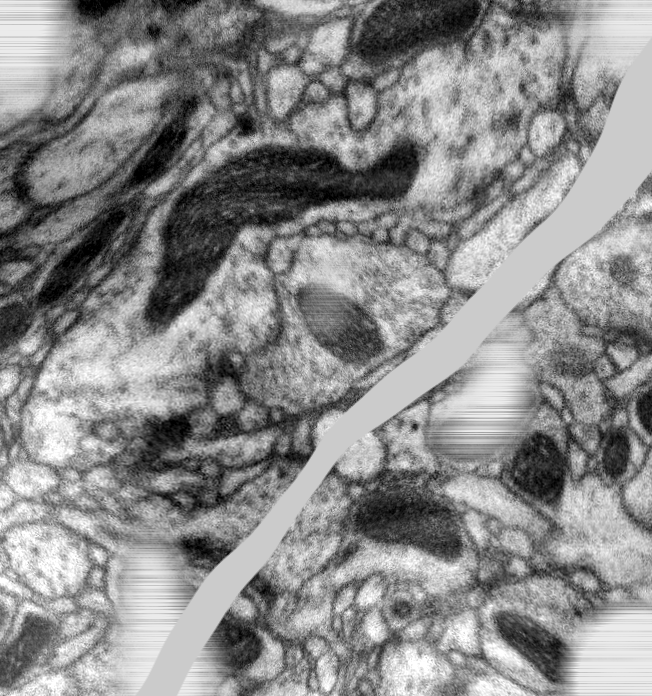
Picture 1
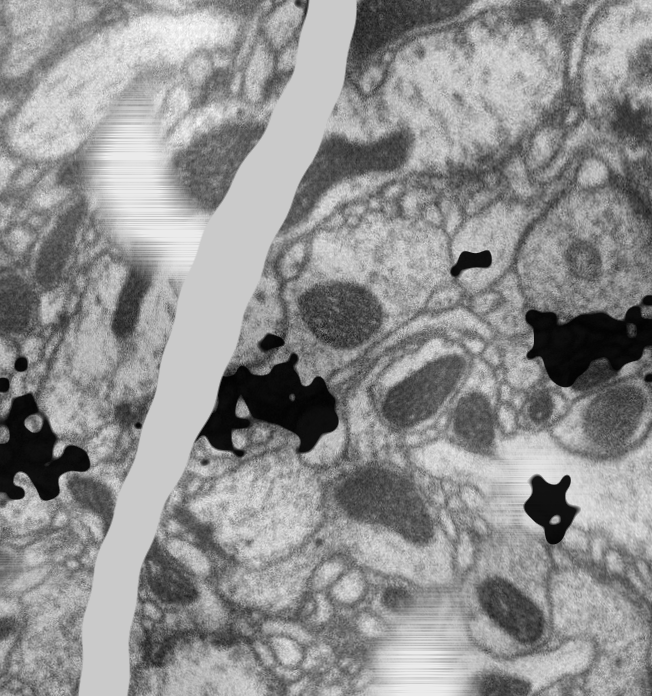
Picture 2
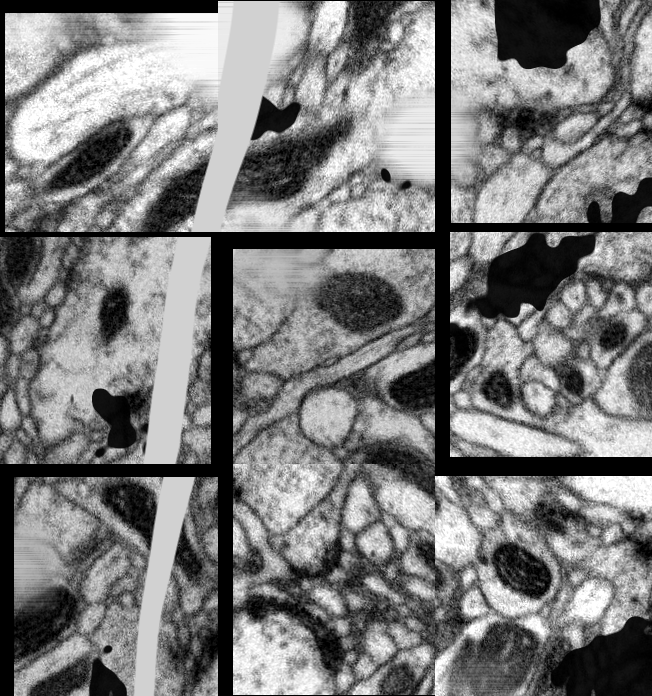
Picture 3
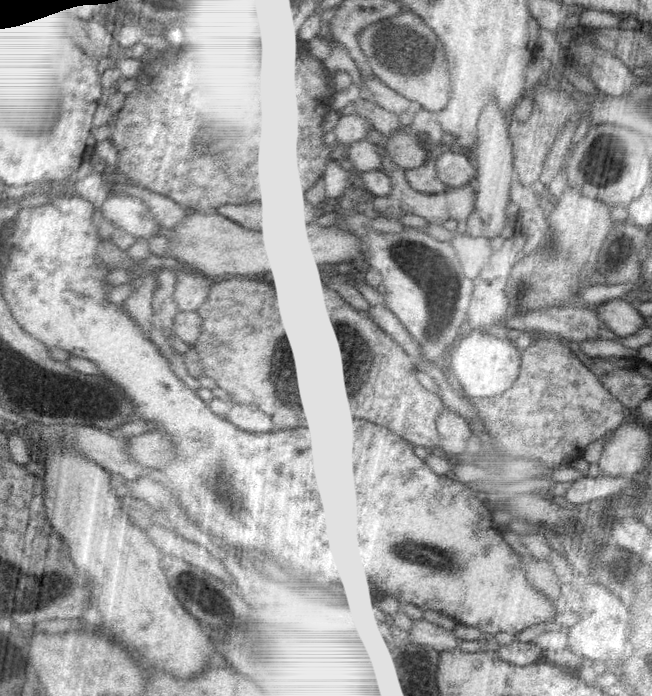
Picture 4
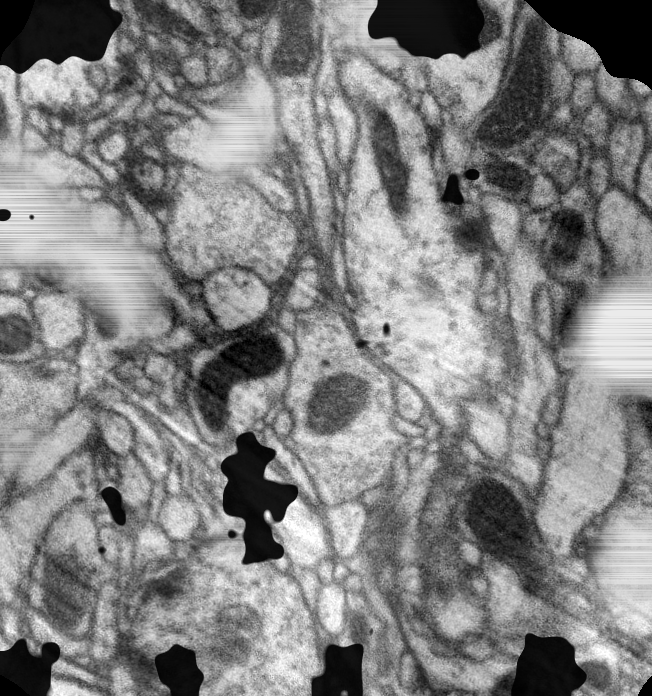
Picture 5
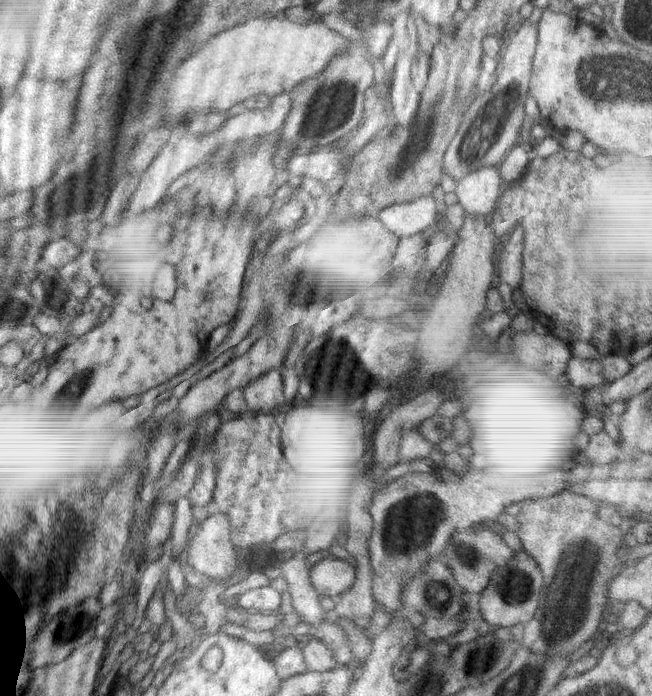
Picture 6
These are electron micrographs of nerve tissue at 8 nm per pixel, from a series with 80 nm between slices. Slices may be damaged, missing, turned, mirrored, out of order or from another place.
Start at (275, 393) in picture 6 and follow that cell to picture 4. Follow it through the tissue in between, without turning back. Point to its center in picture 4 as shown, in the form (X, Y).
(453, 430)

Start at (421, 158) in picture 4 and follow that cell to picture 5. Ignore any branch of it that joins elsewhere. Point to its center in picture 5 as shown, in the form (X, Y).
(135, 485)

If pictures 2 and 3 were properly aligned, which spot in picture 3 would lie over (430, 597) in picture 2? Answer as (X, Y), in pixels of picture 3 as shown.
(442, 564)

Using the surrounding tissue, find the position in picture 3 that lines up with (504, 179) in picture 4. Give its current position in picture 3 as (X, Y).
(522, 451)

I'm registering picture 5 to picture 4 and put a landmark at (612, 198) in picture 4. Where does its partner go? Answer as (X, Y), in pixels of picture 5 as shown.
(30, 307)

